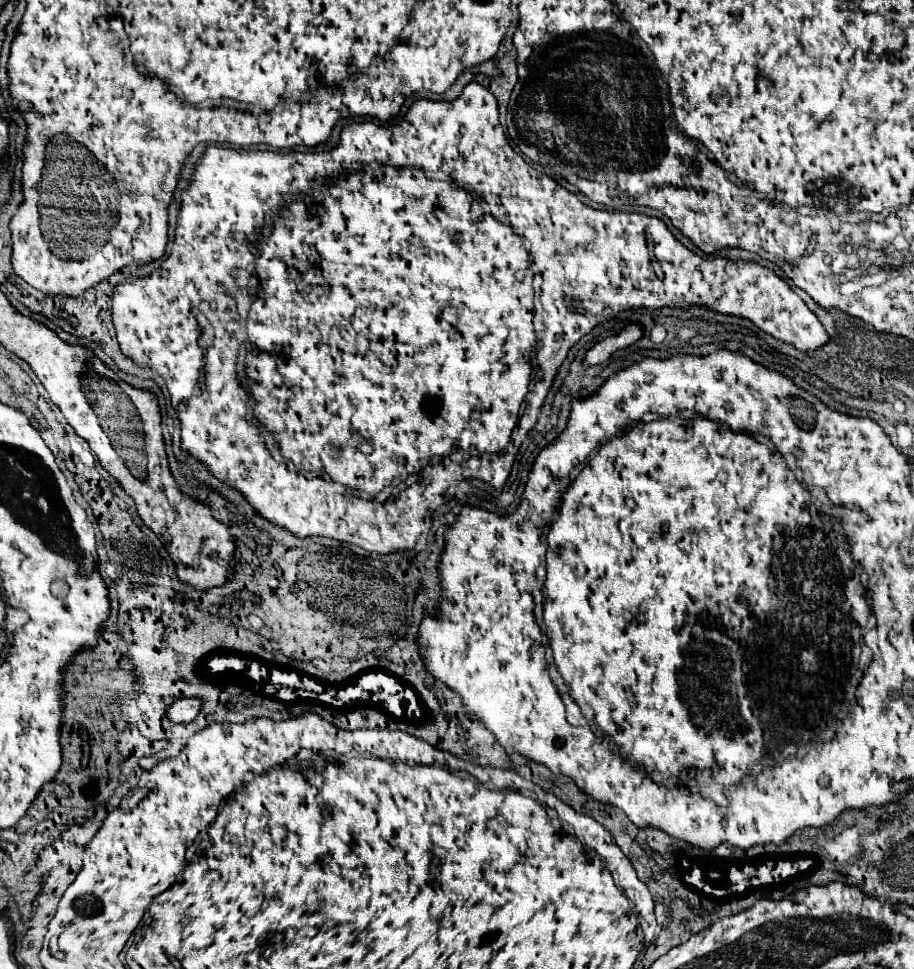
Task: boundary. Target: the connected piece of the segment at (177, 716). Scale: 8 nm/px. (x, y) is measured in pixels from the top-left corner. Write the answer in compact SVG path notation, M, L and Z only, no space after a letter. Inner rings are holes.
M180 698L166 708L170 722L192 722L200 712L200 698Z

